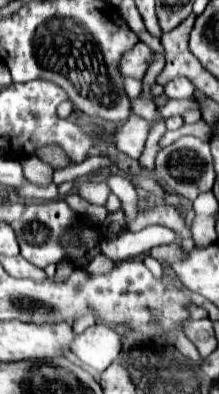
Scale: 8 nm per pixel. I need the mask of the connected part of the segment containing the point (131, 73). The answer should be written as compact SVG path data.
M137 43L131 51L127 51L121 59L121 73L125 77L135 77L143 79L149 65L153 63L153 51L145 43Z

